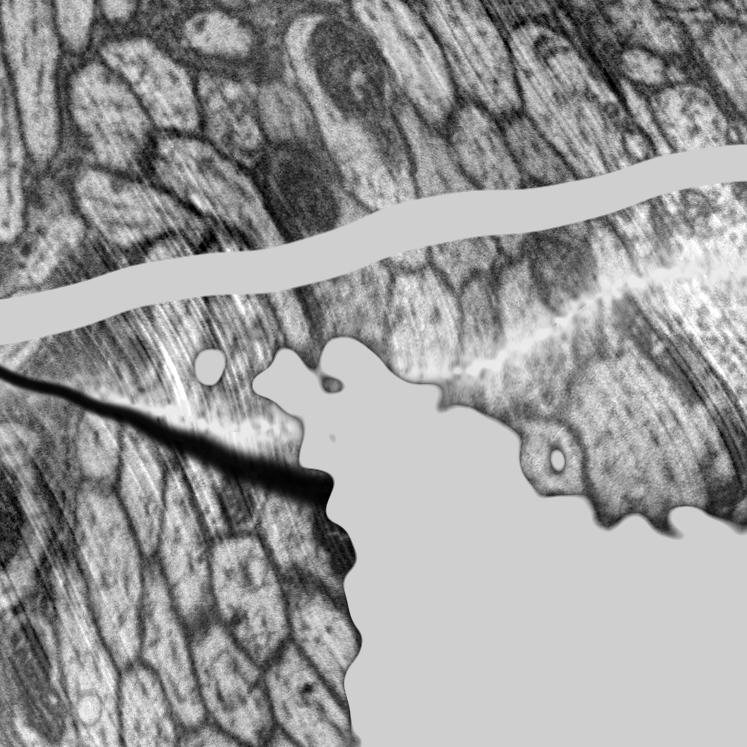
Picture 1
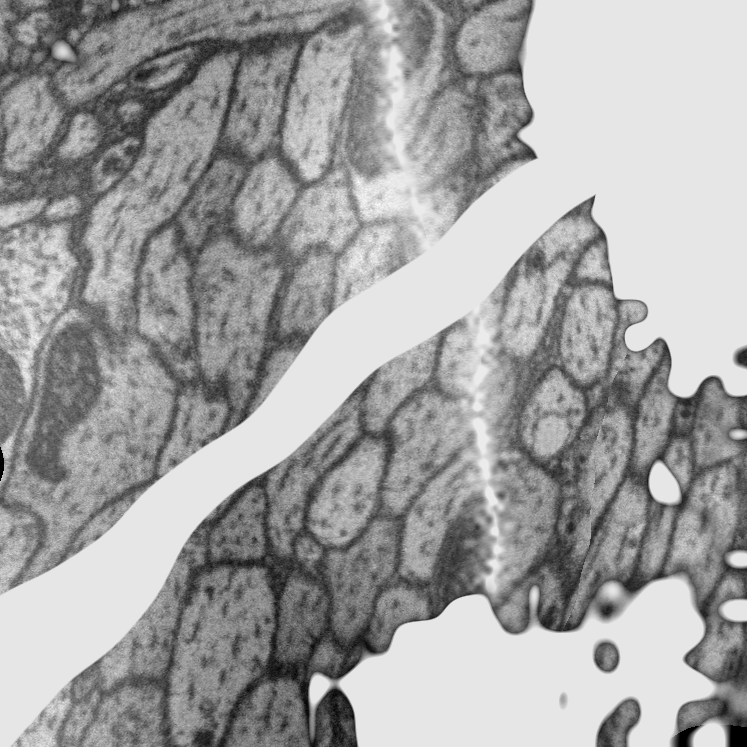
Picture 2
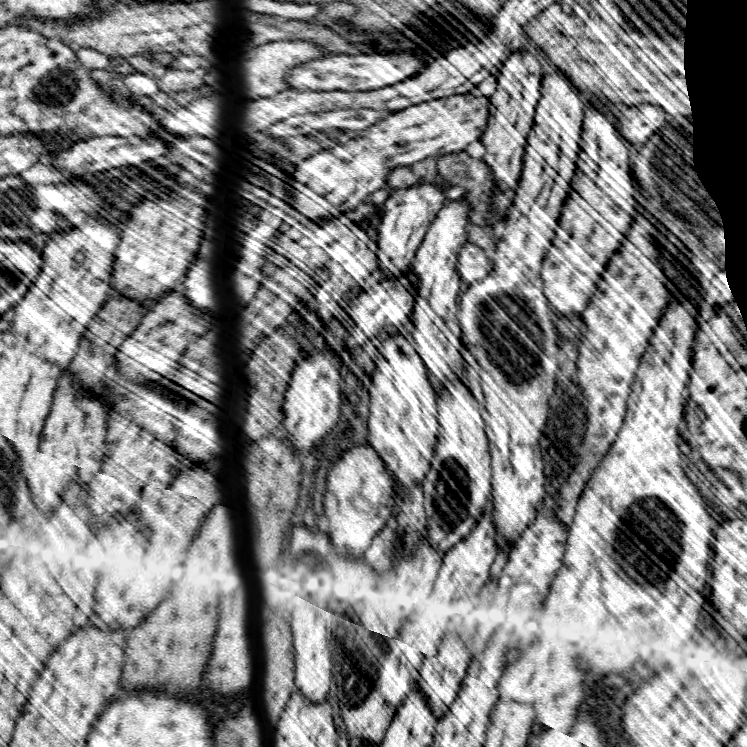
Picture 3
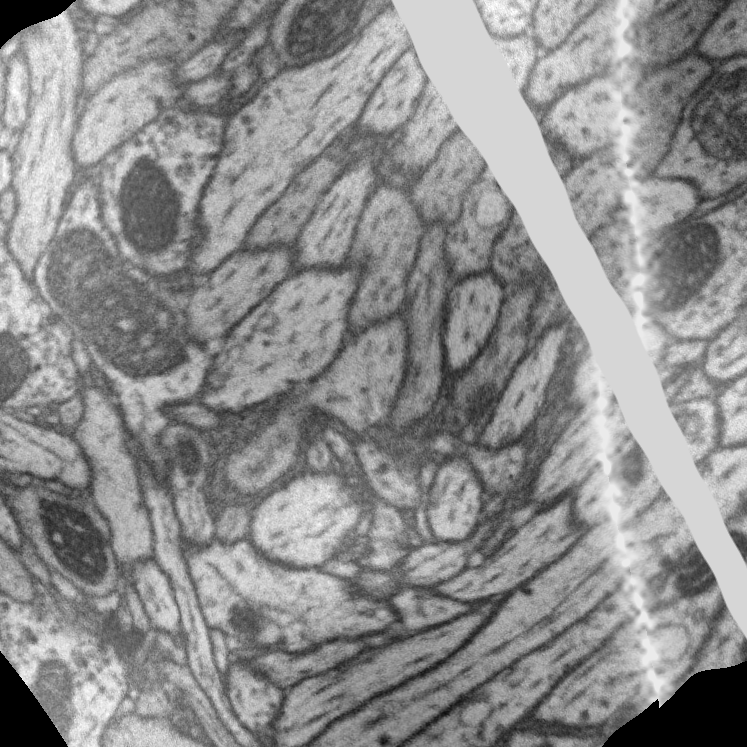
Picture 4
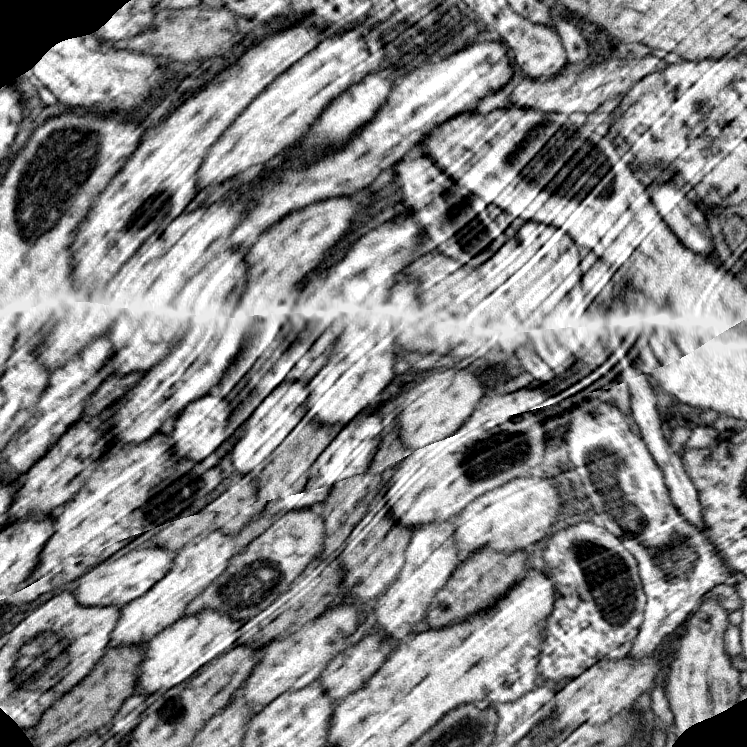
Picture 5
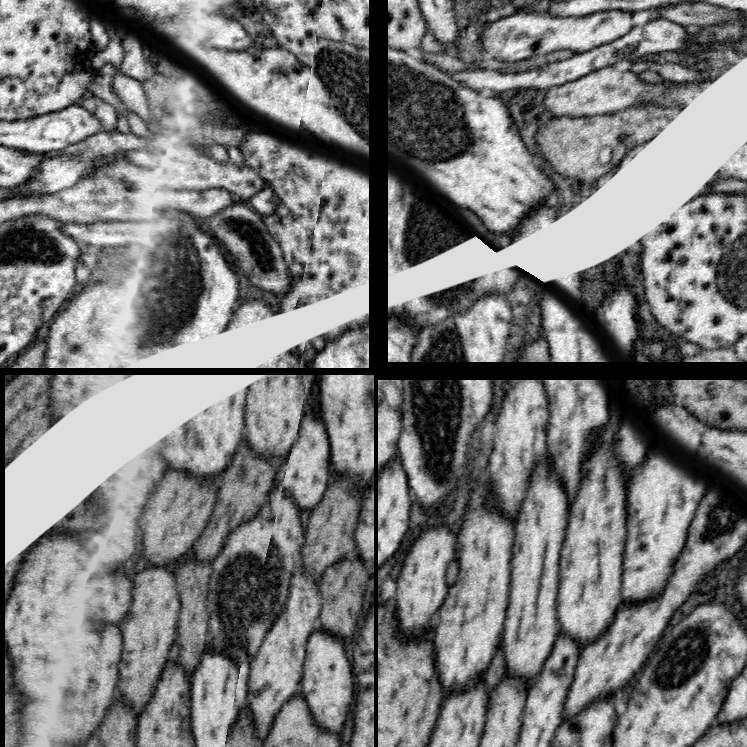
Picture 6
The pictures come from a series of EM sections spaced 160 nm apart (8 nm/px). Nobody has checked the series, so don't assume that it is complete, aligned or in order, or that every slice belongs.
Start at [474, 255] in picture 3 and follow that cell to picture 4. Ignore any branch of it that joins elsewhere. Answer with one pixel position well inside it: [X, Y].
[424, 611]

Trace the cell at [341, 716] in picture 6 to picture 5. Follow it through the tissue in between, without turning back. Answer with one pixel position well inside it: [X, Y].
[130, 575]

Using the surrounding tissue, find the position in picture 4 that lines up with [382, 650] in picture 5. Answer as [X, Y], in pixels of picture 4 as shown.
[400, 86]

